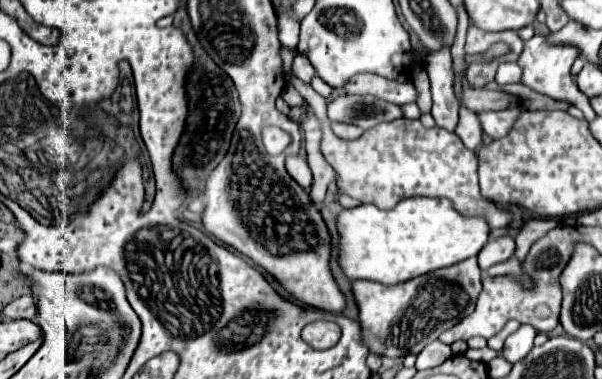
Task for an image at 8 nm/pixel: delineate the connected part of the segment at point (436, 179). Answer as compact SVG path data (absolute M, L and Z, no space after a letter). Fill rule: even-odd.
M297 78L293 80L293 88L307 100L307 104L315 110L315 116L321 120L321 152L337 174L339 194L347 194L361 204L375 204L381 210L389 210L399 200L413 196L447 198L463 216L485 216L491 228L507 228L511 222L509 212L499 210L493 202L479 194L477 156L463 146L457 134L445 132L439 126L425 128L419 120L399 118L393 122L377 124L375 128L365 130L361 138L347 142L331 132L325 98Z

